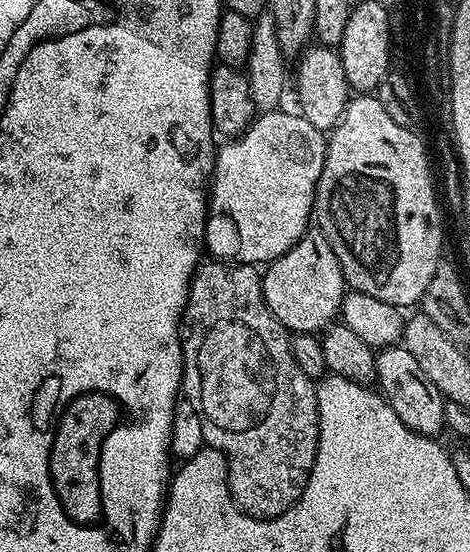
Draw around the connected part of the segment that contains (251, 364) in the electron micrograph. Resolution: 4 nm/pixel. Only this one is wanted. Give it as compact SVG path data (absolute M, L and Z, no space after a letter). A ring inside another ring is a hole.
M209 261L199 265L190 282L184 315L181 387L187 399L196 399L205 445L226 457L234 502L254 518L275 518L297 502L314 467L318 451L318 388L315 379L300 372L290 347L291 331L272 316L264 300L262 274L250 264Z

